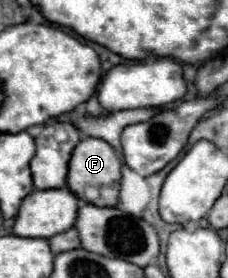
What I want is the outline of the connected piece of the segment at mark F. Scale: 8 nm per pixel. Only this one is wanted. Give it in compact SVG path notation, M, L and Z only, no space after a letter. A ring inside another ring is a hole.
M84 137L76 149L72 151L72 157L68 161L68 189L72 193L76 193L80 199L94 203L98 207L116 207L118 203L118 191L120 191L120 169L122 163L116 157L116 151L112 145L108 145L104 139L96 139L96 137ZM86 187L92 187L92 195L88 195Z

